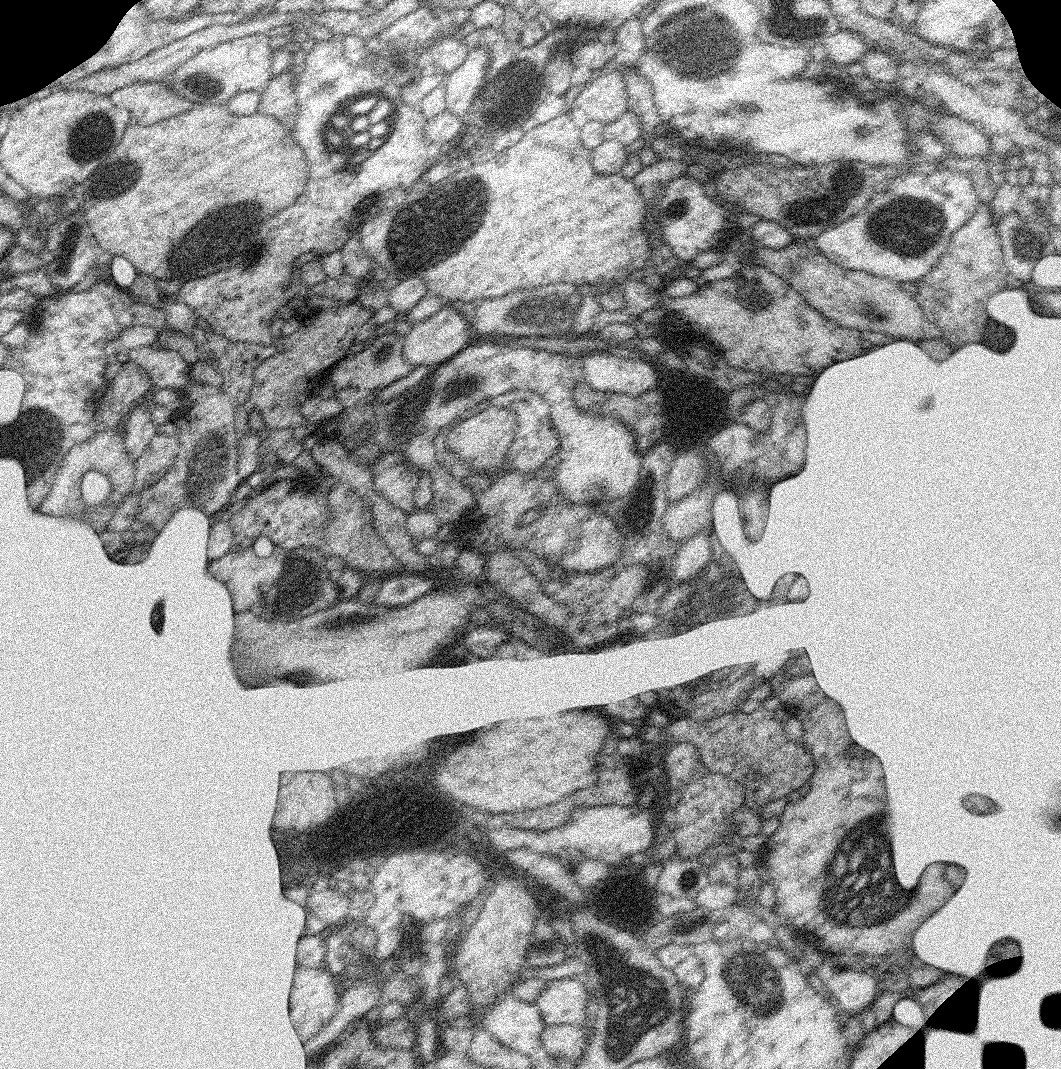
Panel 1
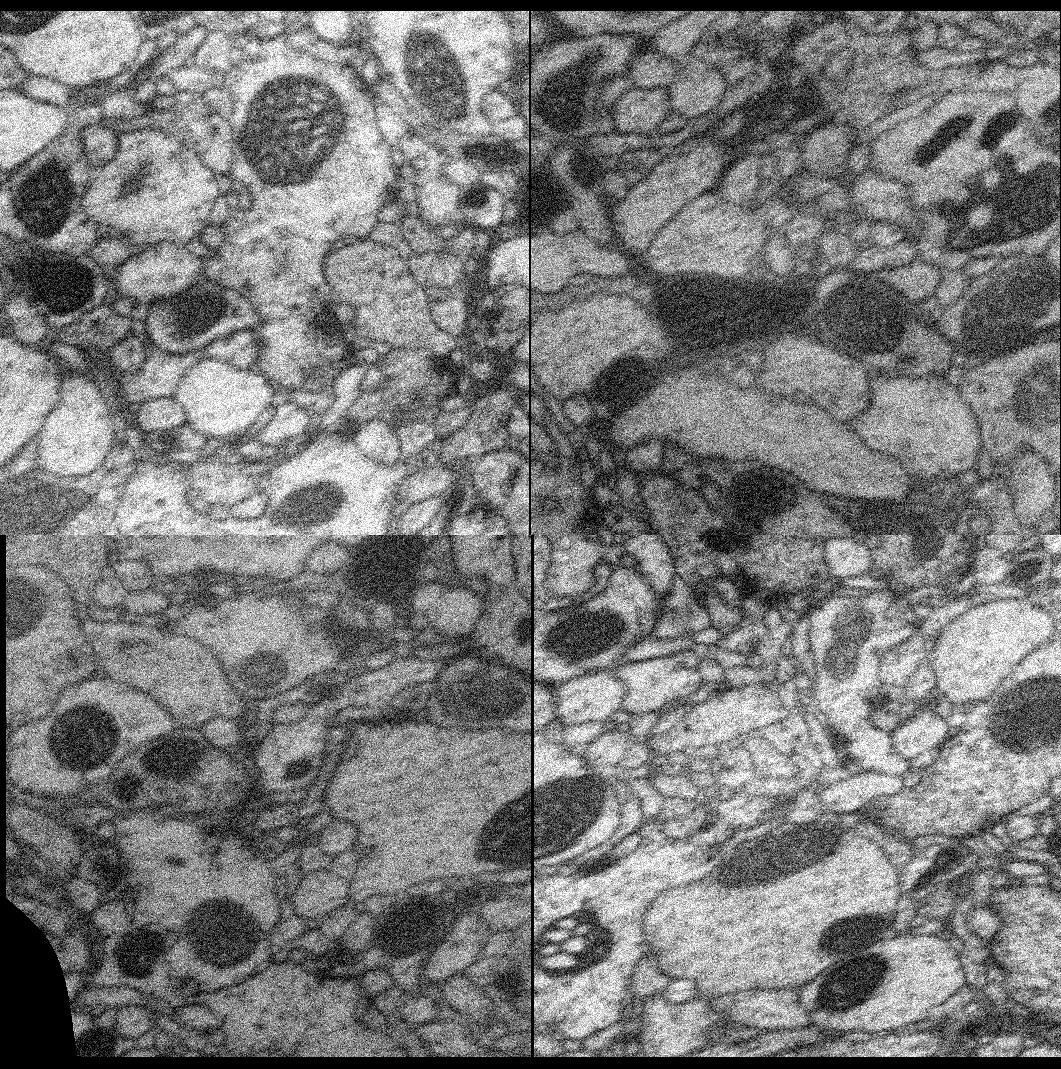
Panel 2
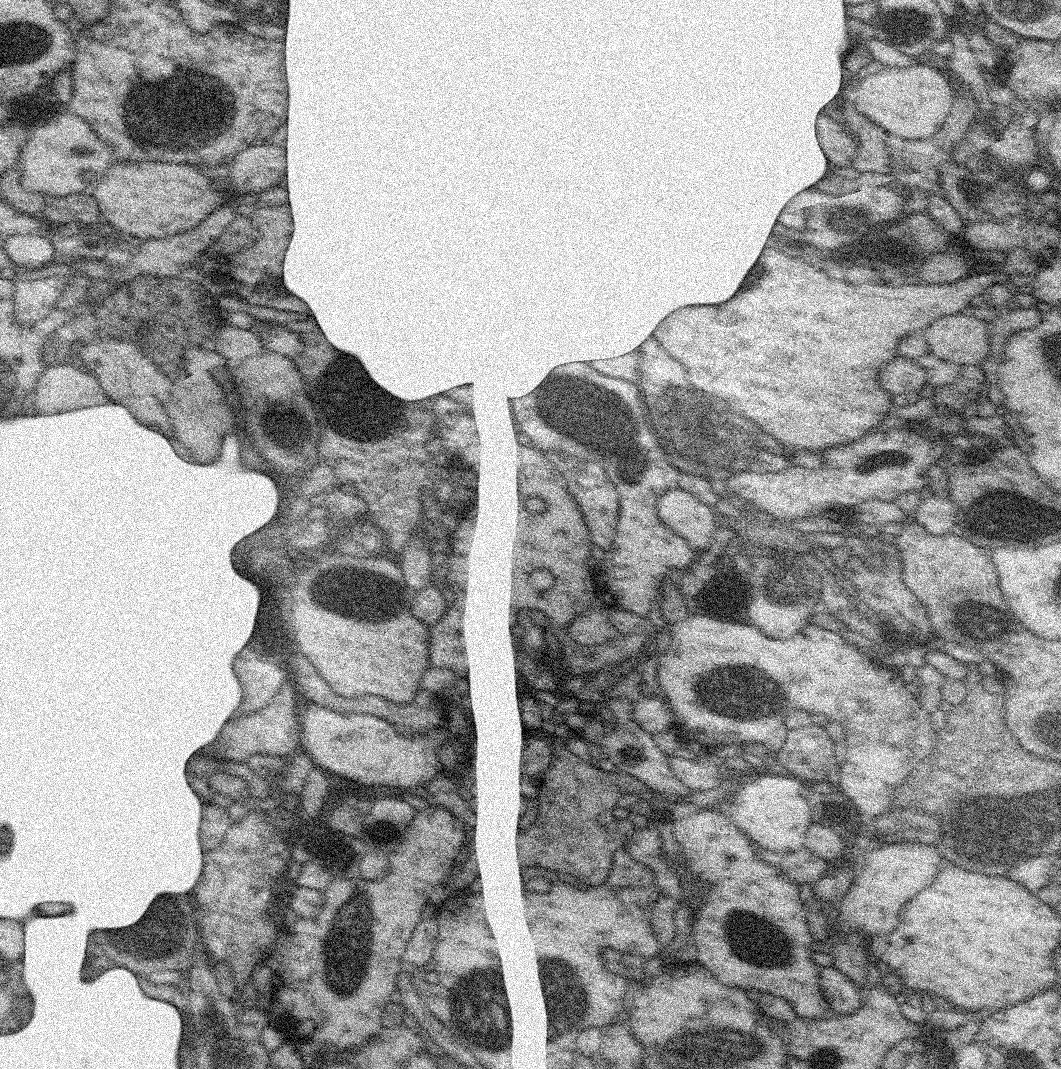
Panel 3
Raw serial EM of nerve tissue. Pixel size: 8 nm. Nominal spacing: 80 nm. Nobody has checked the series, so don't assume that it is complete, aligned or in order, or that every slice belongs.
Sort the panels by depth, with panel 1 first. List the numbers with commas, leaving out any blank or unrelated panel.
1, 2, 3

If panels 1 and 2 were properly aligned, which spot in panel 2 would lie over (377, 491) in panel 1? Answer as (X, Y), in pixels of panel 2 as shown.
(667, 548)

